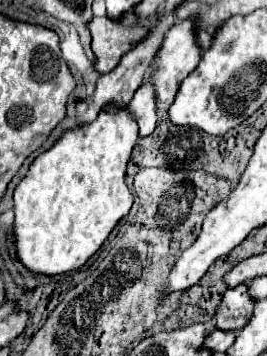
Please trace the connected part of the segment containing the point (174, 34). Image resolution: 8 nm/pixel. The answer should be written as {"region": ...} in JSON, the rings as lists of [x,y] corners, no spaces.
{"region":[[[186,19],[184,23],[176,23],[164,37],[164,43],[158,51],[156,61],[156,93],[160,93],[160,101],[174,101],[174,95],[180,83],[196,69],[202,59],[202,47],[196,35],[196,21]]]}

